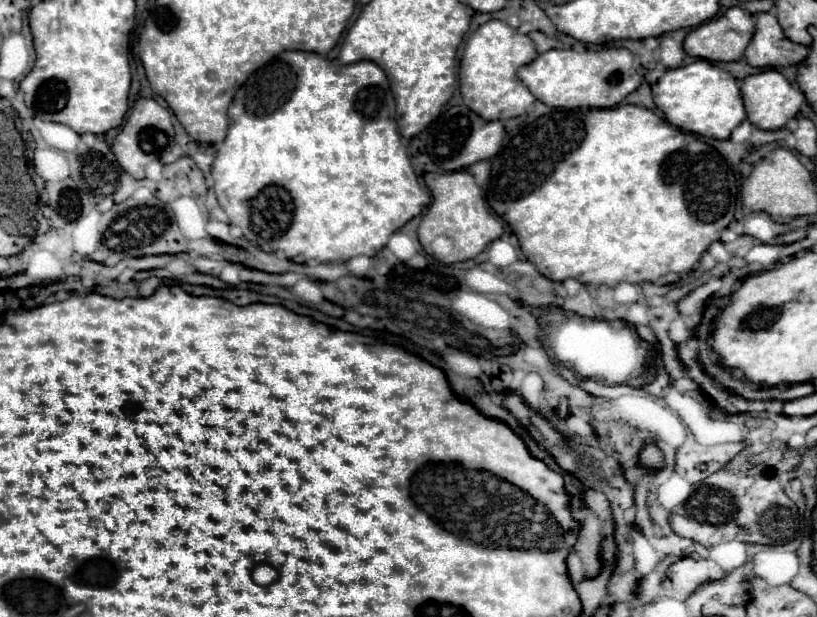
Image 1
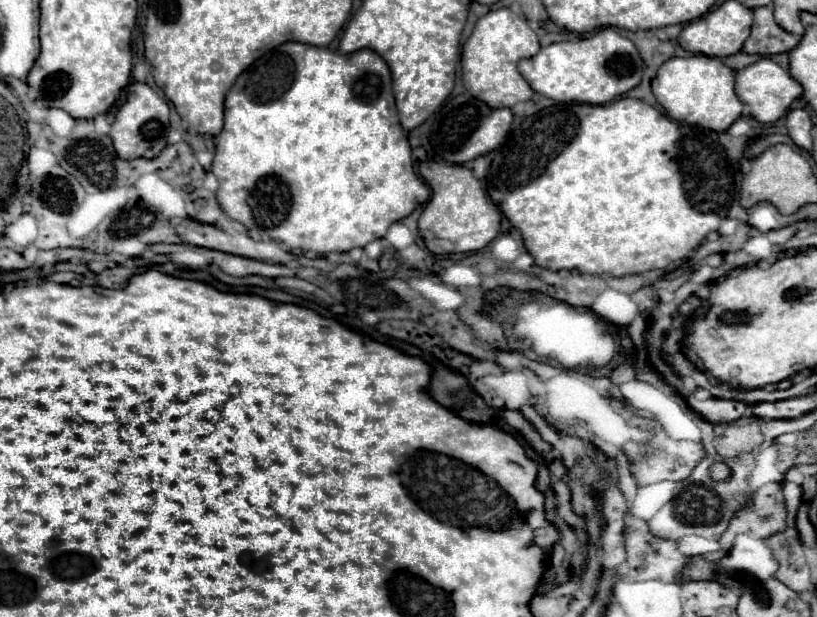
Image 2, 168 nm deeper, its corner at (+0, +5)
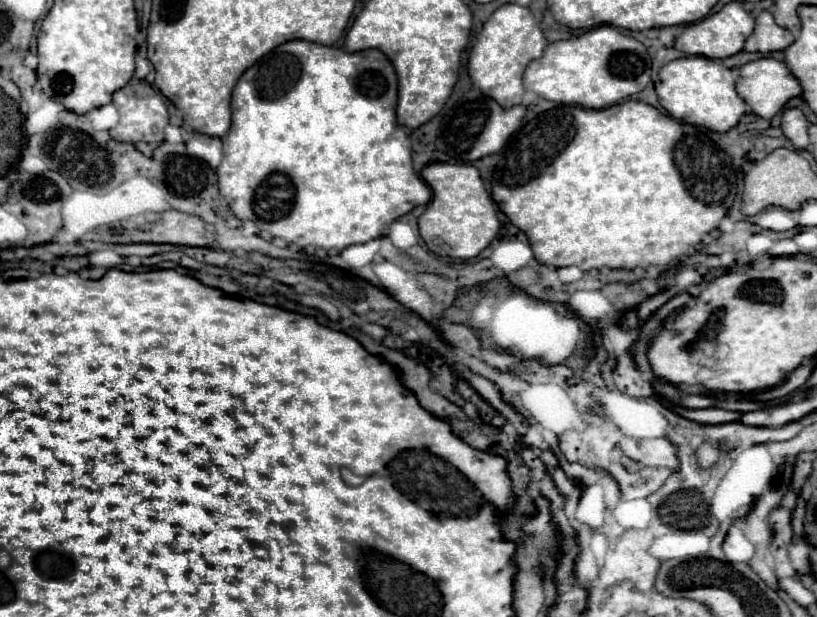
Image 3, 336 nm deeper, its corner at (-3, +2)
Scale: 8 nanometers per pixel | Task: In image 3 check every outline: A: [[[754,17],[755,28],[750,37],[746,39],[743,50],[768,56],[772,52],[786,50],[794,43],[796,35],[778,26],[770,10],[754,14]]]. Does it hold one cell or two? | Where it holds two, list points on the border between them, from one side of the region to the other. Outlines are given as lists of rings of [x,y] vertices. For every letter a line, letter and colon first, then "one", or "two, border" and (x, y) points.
A: one

